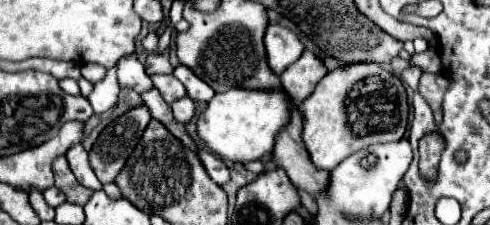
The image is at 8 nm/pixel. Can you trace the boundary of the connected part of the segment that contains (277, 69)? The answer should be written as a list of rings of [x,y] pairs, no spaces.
[[[270,24],[266,28],[266,36],[264,36],[264,46],[266,46],[266,58],[268,58],[268,66],[274,74],[282,74],[292,62],[296,62],[300,58],[300,54],[304,52],[302,42],[298,40],[298,36],[278,24]]]

